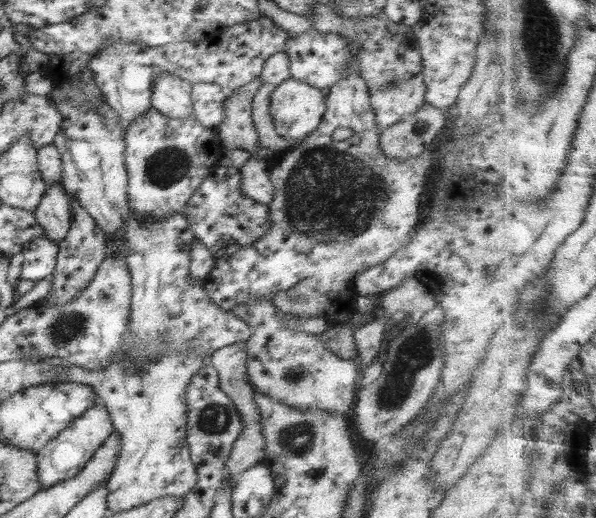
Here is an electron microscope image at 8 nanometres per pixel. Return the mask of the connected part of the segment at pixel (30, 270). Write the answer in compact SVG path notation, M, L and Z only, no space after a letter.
M36 238L26 245L22 245L24 255L21 278L28 281L49 279L57 264L59 247L56 242L48 238Z

